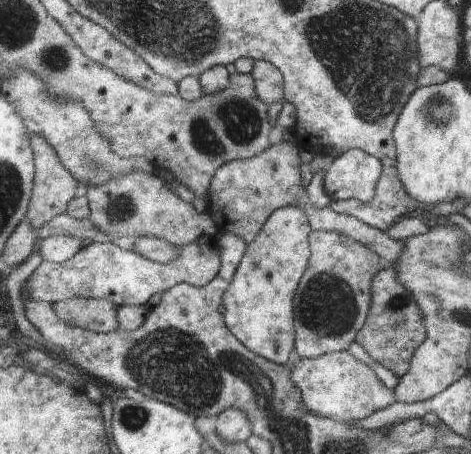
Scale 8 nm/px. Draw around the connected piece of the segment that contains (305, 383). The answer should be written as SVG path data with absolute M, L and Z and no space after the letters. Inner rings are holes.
M347 350L312 359L300 359L290 369L293 383L301 390L306 409L322 417L337 418L338 421L358 421L397 402L394 390L366 362L358 361Z

